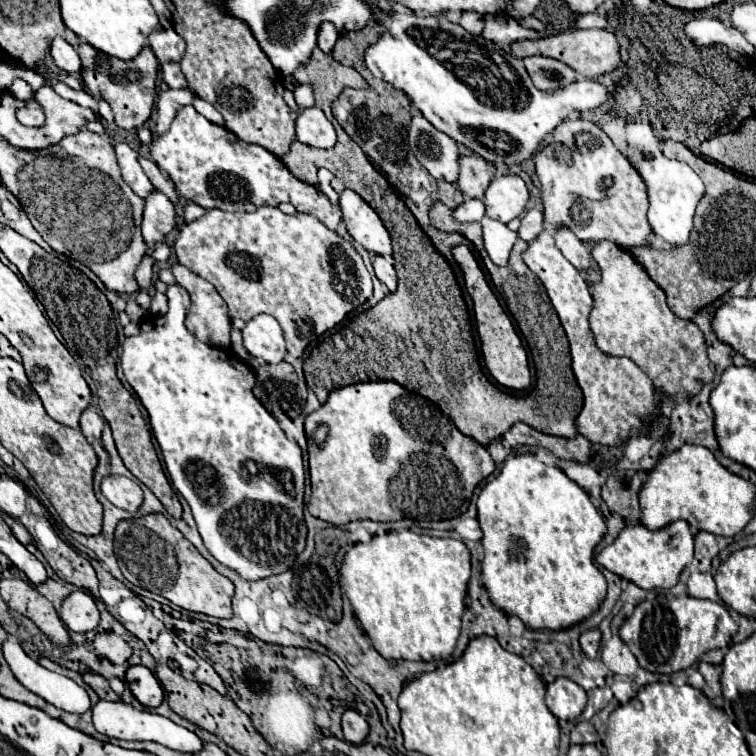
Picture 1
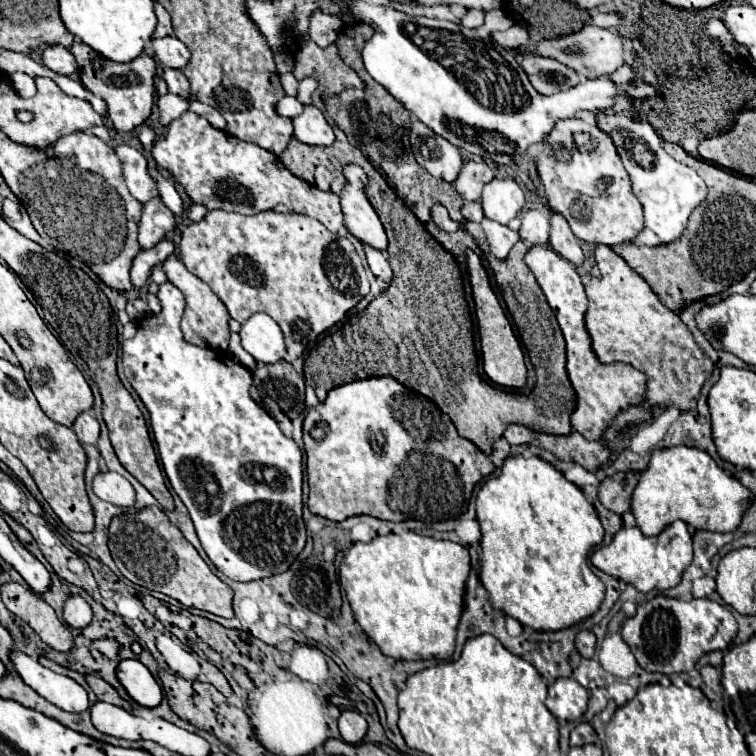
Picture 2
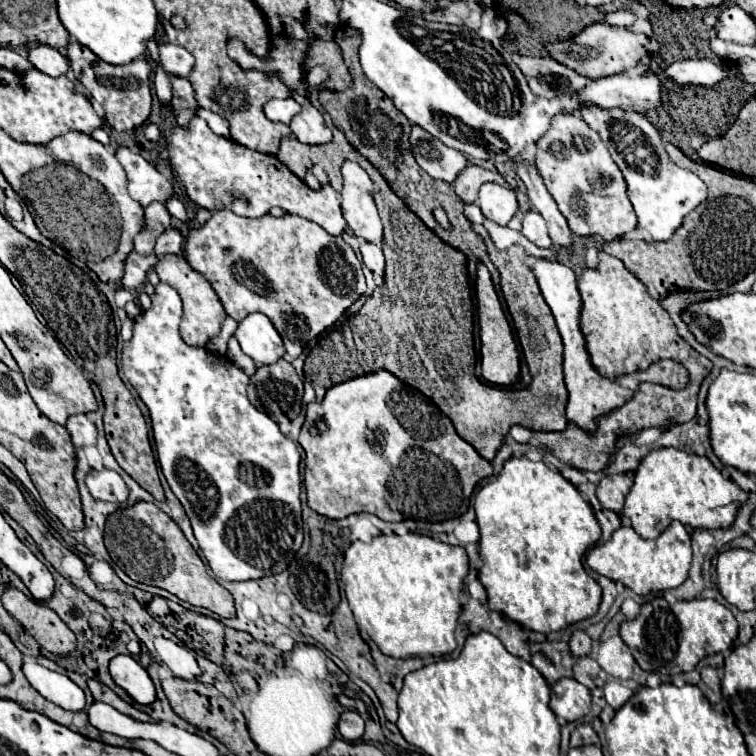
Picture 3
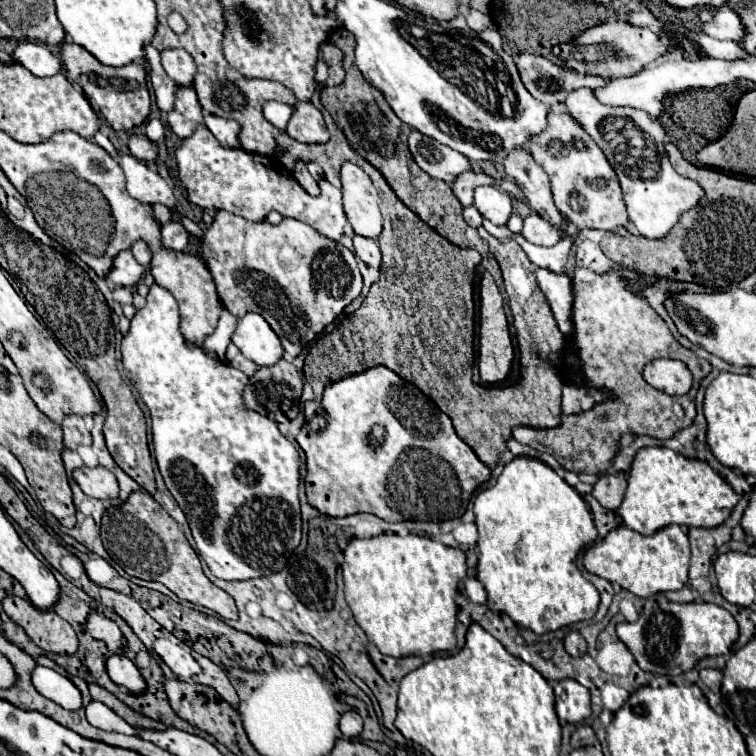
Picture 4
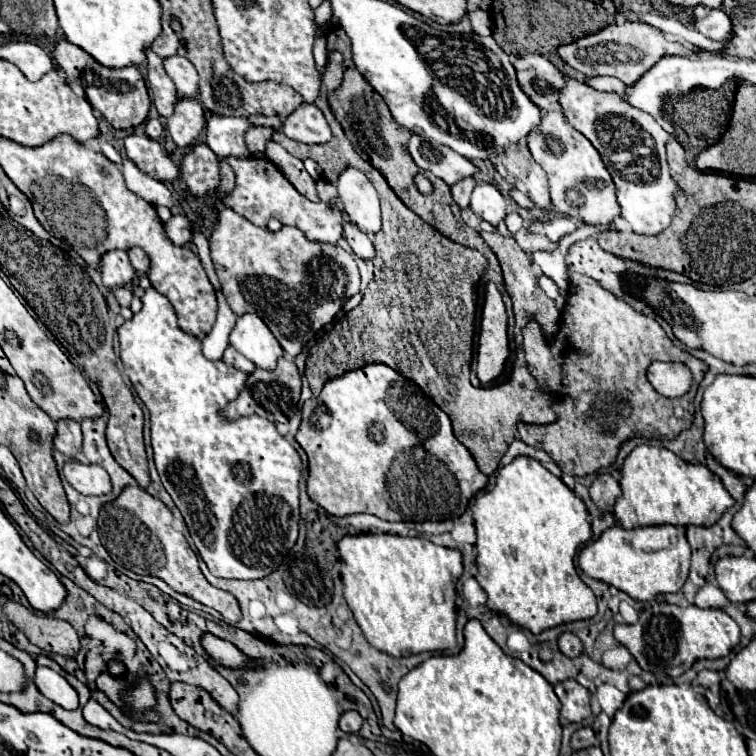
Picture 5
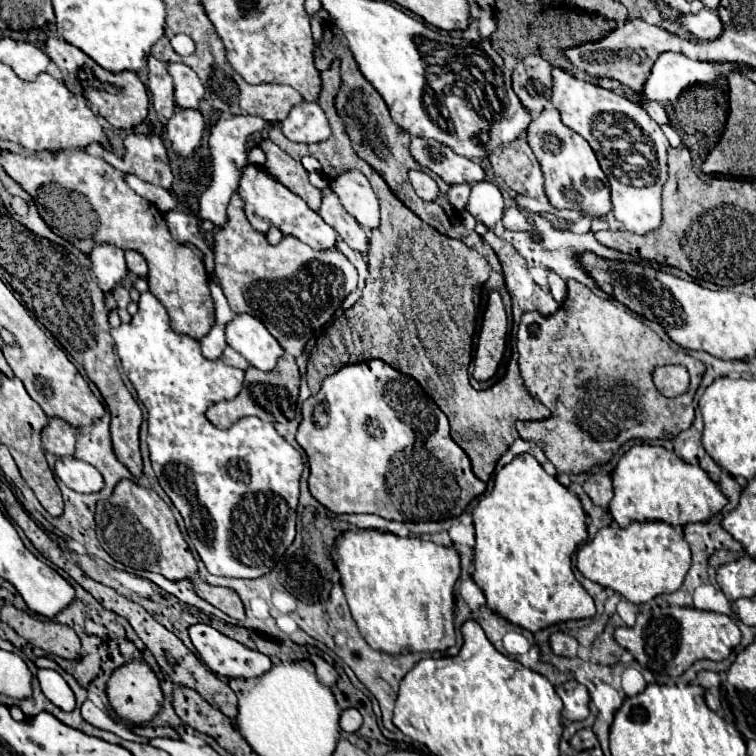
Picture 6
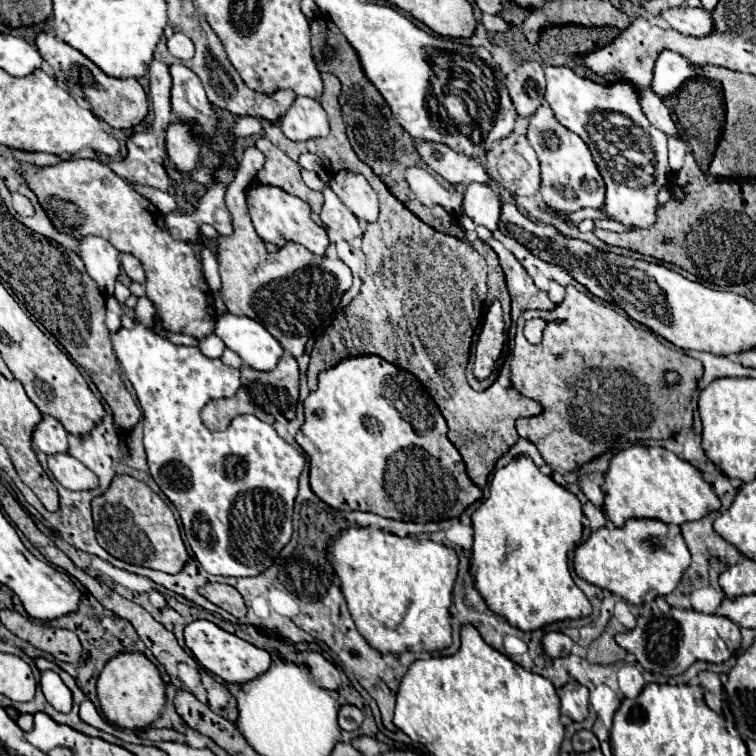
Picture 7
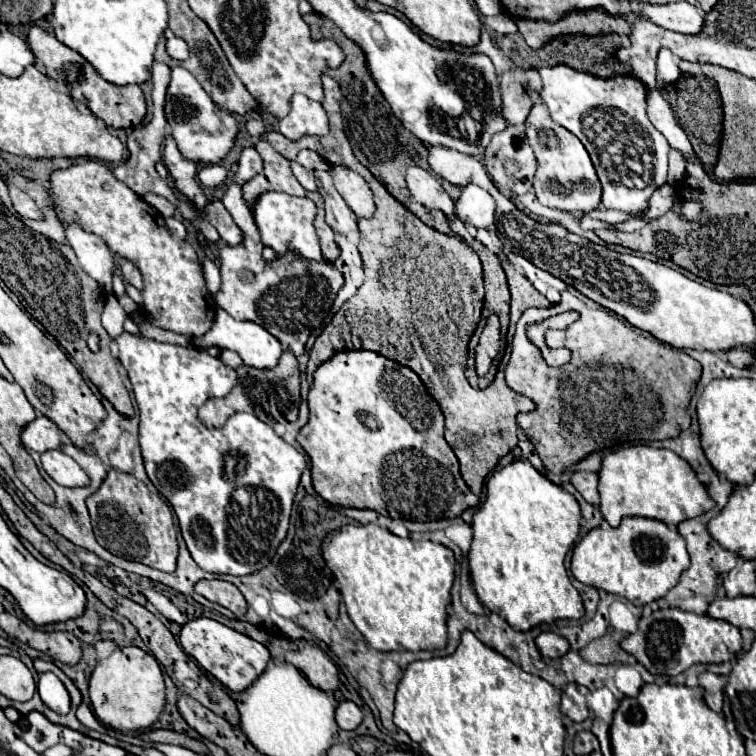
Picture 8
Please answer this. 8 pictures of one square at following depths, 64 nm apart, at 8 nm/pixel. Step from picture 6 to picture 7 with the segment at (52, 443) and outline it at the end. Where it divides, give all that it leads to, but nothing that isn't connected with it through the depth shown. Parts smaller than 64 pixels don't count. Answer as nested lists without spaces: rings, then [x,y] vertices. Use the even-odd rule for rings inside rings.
[[[44,416],[34,430],[34,448],[44,454],[64,454],[68,452],[68,432],[52,416]]]

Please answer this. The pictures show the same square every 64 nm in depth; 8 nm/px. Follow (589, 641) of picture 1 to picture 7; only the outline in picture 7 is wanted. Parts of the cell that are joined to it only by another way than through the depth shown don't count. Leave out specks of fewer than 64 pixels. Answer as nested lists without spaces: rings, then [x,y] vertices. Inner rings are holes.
[[[548,632],[542,640],[544,644],[544,650],[550,658],[558,658],[558,656],[568,656],[574,642],[572,638],[568,638],[566,634],[560,634],[560,632]]]

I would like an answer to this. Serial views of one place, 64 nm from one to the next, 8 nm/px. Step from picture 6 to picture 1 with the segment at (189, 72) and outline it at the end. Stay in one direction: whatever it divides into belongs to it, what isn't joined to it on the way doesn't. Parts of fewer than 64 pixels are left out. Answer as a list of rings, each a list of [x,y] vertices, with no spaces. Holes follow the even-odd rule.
[[[160,28],[150,34],[150,48],[156,52],[158,62],[168,62],[168,60],[180,62],[180,58],[184,56],[186,44],[184,44],[184,38],[176,34],[174,28]]]

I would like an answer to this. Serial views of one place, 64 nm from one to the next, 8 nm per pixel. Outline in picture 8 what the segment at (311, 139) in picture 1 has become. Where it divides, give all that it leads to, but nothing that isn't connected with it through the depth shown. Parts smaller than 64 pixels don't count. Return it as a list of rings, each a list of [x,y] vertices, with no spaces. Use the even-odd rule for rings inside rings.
[[[296,94],[292,96],[290,112],[280,120],[280,132],[290,140],[300,140],[302,136],[326,136],[328,116],[320,102]]]

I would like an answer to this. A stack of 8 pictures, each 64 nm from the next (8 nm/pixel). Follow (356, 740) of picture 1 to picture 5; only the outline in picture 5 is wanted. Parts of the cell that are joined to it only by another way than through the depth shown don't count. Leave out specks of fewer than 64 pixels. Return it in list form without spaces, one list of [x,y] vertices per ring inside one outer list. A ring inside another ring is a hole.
[[[344,712],[342,716],[340,716],[340,730],[342,732],[358,732],[362,728],[362,718],[360,718],[360,714],[358,712]]]

